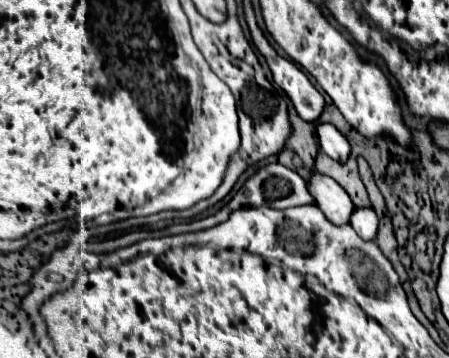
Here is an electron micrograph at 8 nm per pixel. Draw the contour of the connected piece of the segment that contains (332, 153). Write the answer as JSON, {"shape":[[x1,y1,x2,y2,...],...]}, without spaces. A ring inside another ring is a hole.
{"shape":[[332,124,318,126,318,142,320,142,320,148,324,150,324,154,328,154,332,160,346,162,350,158,352,148,350,148,346,136,340,130,336,130]]}

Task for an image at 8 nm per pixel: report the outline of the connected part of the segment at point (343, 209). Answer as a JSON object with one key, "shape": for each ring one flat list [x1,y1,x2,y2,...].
{"shape":[[314,174,312,180,308,182,308,188,312,196,316,196,316,206,326,214,326,218,336,224,350,224,350,218,356,210,350,194,332,178,324,174]]}

